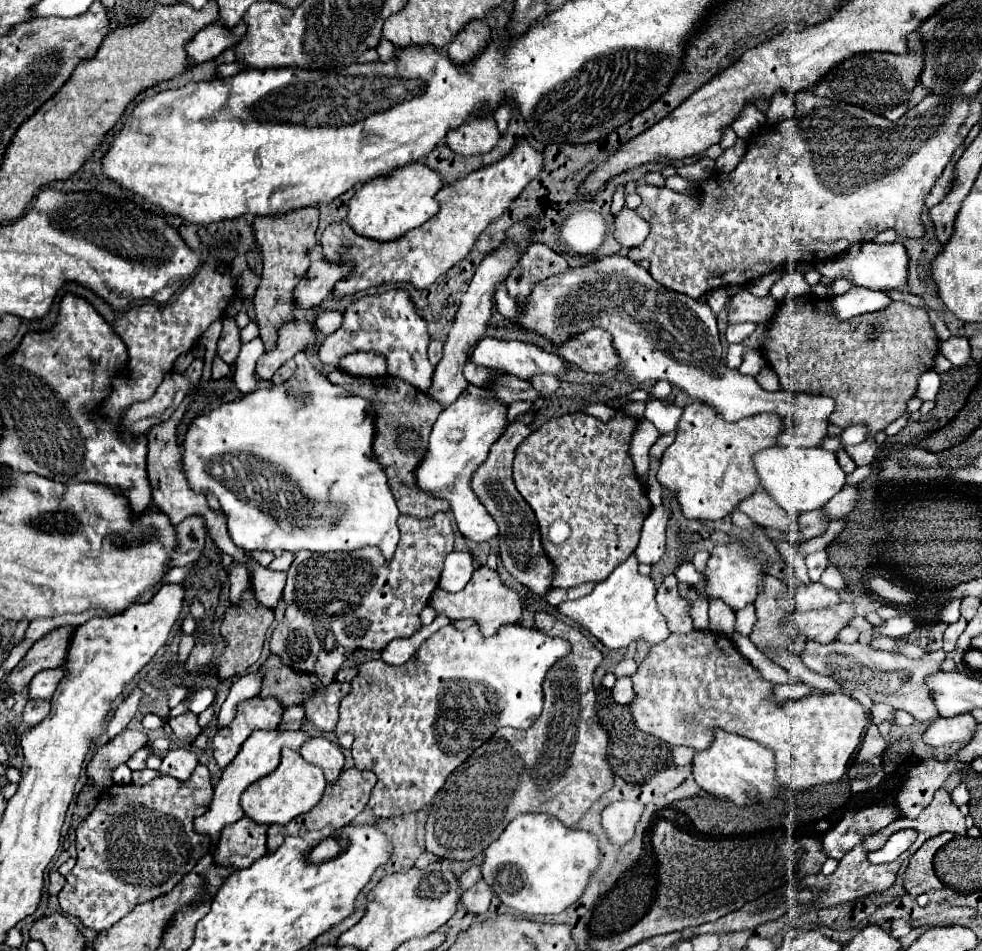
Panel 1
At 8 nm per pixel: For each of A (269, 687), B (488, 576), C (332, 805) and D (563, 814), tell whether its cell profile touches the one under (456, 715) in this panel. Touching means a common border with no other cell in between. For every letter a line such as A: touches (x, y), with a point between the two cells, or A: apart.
A: touches (339, 704)
B: touches (498, 629)
C: touches (375, 782)
D: touches (512, 727)

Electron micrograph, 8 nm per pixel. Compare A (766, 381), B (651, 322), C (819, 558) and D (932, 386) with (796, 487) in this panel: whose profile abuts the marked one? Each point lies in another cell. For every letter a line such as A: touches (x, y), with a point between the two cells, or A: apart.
A: apart
B: touches (799, 446)
C: apart
D: apart

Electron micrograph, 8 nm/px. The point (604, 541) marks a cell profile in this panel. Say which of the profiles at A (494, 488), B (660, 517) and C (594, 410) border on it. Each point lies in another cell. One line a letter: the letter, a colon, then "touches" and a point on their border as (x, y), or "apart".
A: touches (531, 509)
B: touches (640, 529)
C: touches (598, 418)

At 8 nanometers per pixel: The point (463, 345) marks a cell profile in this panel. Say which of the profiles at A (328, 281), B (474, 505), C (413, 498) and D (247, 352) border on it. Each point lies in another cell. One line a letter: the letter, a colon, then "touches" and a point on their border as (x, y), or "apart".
A: apart
B: touches (452, 402)
C: touches (434, 399)
D: apart

